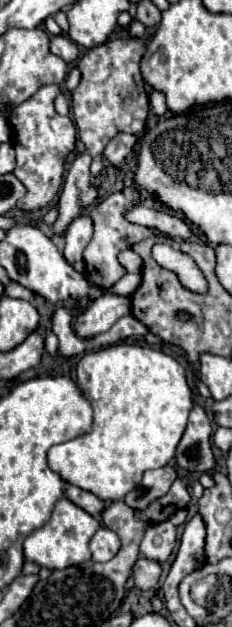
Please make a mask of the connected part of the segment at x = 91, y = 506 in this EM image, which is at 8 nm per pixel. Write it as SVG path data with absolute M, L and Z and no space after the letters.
M69 486L65 490L65 498L69 498L71 502L75 502L77 506L81 506L85 512L89 512L93 516L101 514L105 510L105 506L107 506L103 500L99 500L99 496L91 494L91 492L83 490L83 488L75 488L75 486Z

